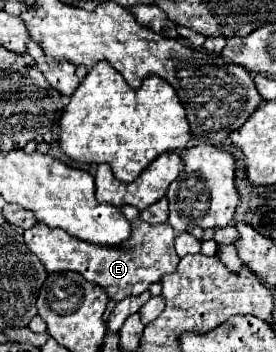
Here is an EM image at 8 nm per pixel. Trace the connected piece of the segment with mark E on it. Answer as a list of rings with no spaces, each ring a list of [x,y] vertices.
[[[122,205],[118,211],[130,221],[132,233],[126,243],[118,247],[102,247],[88,241],[78,241],[66,231],[52,229],[44,223],[36,223],[32,229],[24,231],[24,241],[28,249],[42,261],[46,271],[76,271],[86,281],[92,281],[106,289],[108,297],[114,301],[122,301],[130,295],[144,293],[152,283],[160,283],[164,275],[174,273],[180,257],[174,251],[174,233],[168,223],[150,225],[140,219],[140,213],[132,205]]]

